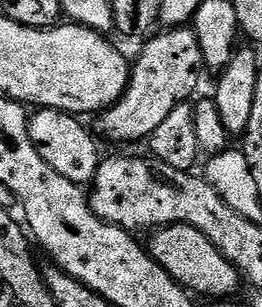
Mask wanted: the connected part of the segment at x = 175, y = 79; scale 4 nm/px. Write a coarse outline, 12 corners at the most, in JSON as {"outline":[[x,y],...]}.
{"outline":[[192,29],[143,44],[127,91],[99,116],[116,143],[147,140],[195,89]]}

